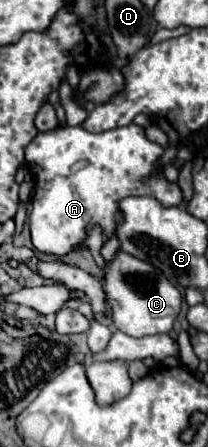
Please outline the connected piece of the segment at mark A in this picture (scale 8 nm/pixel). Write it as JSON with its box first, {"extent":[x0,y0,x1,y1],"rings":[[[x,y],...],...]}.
{"extent":[24,124,182,260],"rings":[[[128,124],[122,128],[92,134],[82,126],[58,126],[48,132],[38,132],[24,148],[24,160],[36,178],[30,232],[38,252],[62,256],[76,248],[86,232],[100,224],[108,242],[102,246],[104,260],[120,250],[116,226],[120,222],[118,202],[126,196],[154,196],[164,206],[180,206],[182,190],[170,184],[162,174],[154,174],[152,166],[162,156],[164,148],[144,136],[144,128]]]}

